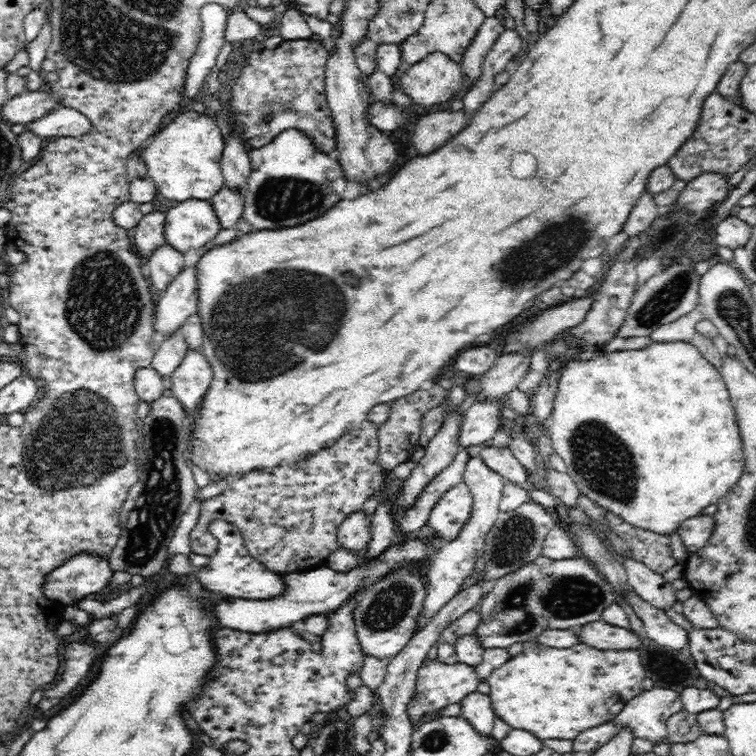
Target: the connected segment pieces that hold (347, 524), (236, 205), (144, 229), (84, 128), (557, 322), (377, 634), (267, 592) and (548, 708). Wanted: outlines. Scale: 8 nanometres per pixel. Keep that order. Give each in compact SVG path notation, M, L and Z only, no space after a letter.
M364 511L350 513L340 523L337 530L338 543L352 552L366 548L370 542L372 525L370 517L366 517Z
M222 186L208 201L217 214L222 230L236 228L236 222L243 216L244 195Z
M152 211L144 215L130 231L134 251L140 258L152 256L152 252L166 244L164 236L165 213Z
M56 107L46 116L26 125L34 135L42 138L78 137L90 130L90 119L72 107Z
M577 294L572 299L565 299L557 306L544 307L544 312L532 323L532 330L514 332L500 353L528 353L532 356L534 352L546 346L562 331L574 328L584 322L587 312L592 306L593 295Z
M400 568L382 580L378 580L368 591L358 596L354 610L354 624L358 643L362 652L368 656L391 658L401 651L401 648L416 634L415 620L421 613L425 588L422 577L418 572Z
M211 520L209 532L216 538L216 549L209 564L195 572L202 588L227 597L244 599L266 600L284 594L283 574L275 573L250 556L242 535L234 525L222 520Z
M536 642L523 644L522 652L494 669L487 680L495 716L516 730L528 730L540 740L574 740L583 730L614 721L624 705L638 696L646 678L639 650L598 650L576 644L570 648L553 648Z

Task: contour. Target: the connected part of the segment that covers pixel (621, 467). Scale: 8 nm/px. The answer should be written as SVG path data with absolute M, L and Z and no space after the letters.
M682 340L653 341L646 348L606 352L592 360L568 362L559 374L556 400L554 400L548 420L545 420L545 426L552 439L554 453L558 454L565 462L567 473L576 483L580 493L596 503L598 507L602 507L603 510L617 514L624 522L656 534L670 535L678 530L681 522L698 516L706 507L717 504L742 476L746 460L728 388L722 380L720 372L716 371L714 364L708 363L691 342Z

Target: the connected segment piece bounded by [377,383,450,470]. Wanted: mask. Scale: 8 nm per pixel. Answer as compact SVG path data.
M434 383L432 388L428 388L428 390L419 389L408 397L396 400L389 406L389 418L383 424L378 425L379 451L377 461L382 468L392 470L396 466L400 466L402 462L411 459L412 454L420 448L418 440L422 430L422 416L428 410L446 402L449 394L449 390L442 388L438 383Z

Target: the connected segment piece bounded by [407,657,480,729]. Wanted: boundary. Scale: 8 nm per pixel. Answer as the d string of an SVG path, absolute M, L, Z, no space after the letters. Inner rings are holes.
M426 657L417 672L415 695L407 702L407 713L413 728L417 729L422 724L422 718L426 714L436 719L436 714L442 708L456 704L456 702L460 703L467 694L476 691L479 683L480 680L476 677L474 666L468 666L461 662L446 664Z

